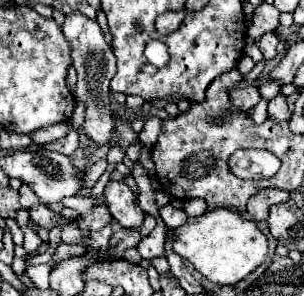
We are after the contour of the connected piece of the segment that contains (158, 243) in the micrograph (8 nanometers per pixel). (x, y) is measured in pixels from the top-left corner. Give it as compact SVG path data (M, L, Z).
M158 220L153 231L139 242L137 250L143 259L165 256L163 248L166 231L167 226L165 223L162 220Z

